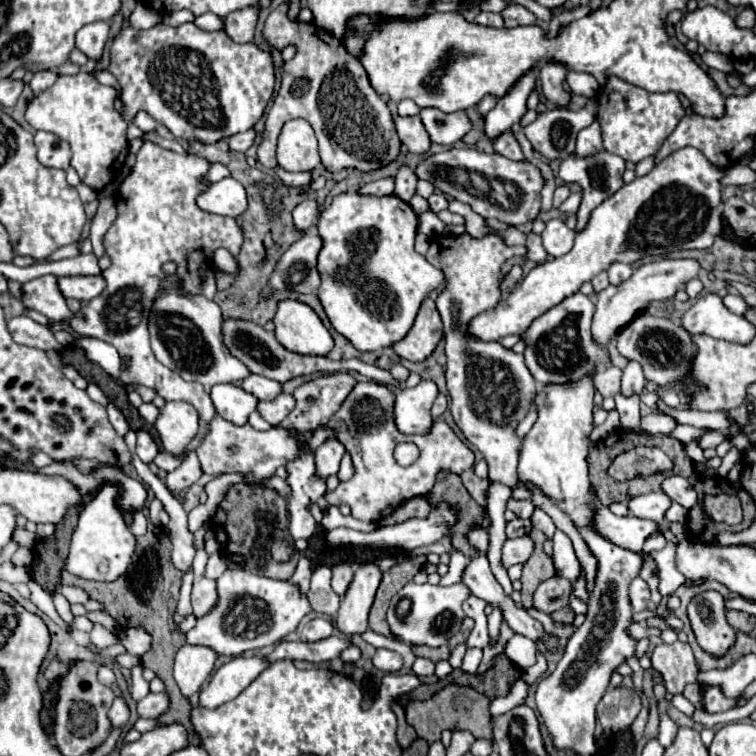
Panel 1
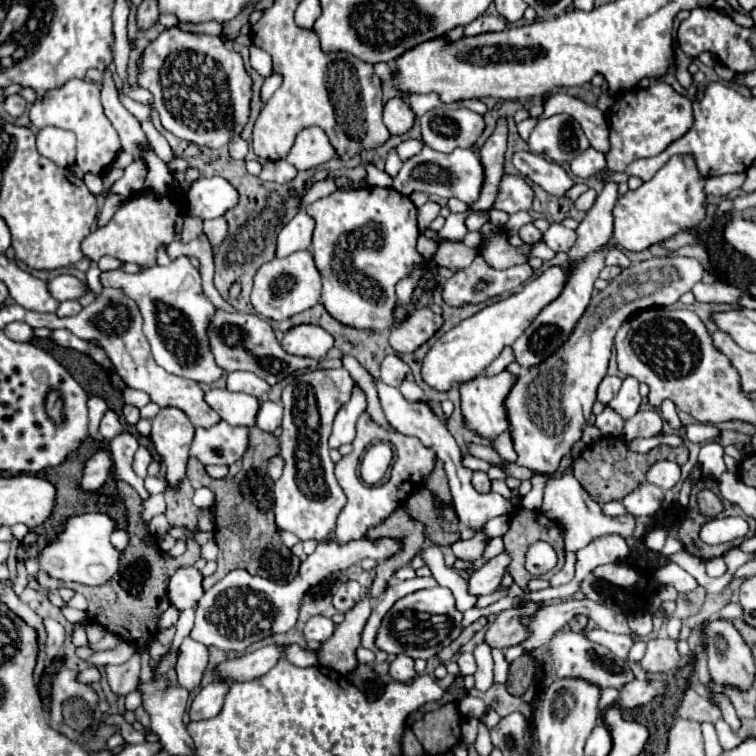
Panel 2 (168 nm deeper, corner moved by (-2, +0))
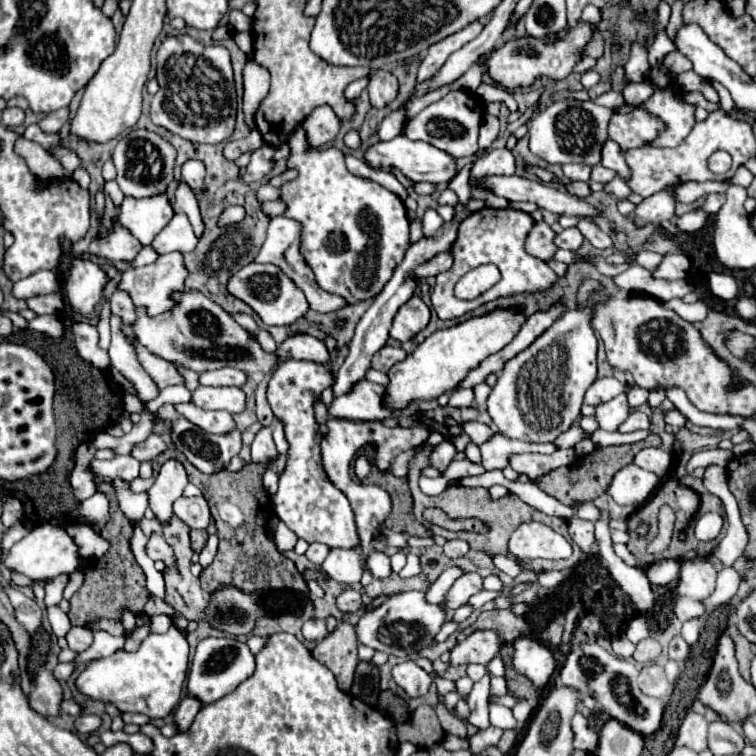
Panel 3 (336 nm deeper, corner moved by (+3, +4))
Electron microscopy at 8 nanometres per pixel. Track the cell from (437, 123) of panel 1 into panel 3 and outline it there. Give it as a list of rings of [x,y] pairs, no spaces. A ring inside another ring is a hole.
[[[450,91],[442,99],[430,103],[424,107],[418,115],[414,115],[406,127],[404,135],[414,141],[426,141],[440,151],[446,151],[450,157],[472,157],[478,151],[478,131],[484,117],[484,105],[482,99],[476,93],[464,93],[464,91]]]

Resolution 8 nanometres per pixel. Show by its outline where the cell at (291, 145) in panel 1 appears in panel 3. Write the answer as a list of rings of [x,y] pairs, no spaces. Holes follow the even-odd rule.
[[[322,105],[322,107],[314,109],[306,117],[306,121],[302,125],[306,129],[306,137],[308,137],[308,143],[312,147],[326,145],[340,131],[340,119],[336,117],[336,113],[332,111],[332,107],[328,107],[328,105]]]

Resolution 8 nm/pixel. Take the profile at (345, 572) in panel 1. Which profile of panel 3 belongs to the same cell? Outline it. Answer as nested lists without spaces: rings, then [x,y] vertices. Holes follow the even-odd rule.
[[[346,589],[346,591],[342,591],[342,595],[338,597],[336,603],[338,603],[338,609],[340,609],[342,613],[356,613],[358,609],[364,607],[360,593],[354,591],[354,589]]]

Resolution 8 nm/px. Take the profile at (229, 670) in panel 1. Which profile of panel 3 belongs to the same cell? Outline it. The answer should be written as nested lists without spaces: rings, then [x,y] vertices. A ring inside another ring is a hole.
[[[184,697],[184,699],[178,703],[178,707],[174,709],[174,717],[172,717],[178,733],[186,733],[186,731],[188,731],[188,727],[192,725],[196,713],[200,711],[200,707],[202,707],[200,701],[194,699],[194,697]]]

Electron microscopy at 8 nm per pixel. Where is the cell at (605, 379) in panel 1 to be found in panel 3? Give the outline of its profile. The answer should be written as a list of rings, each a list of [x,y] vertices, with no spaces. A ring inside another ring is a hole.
[[[604,377],[604,379],[598,379],[598,381],[592,383],[592,387],[584,395],[584,403],[596,407],[600,403],[606,403],[606,401],[614,399],[616,395],[624,393],[626,389],[628,389],[626,383],[620,383],[614,377]]]

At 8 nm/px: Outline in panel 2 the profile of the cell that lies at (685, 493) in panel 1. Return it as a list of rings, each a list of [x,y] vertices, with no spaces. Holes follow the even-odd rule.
[[[657,461],[655,465],[651,465],[651,469],[647,471],[647,481],[661,487],[661,489],[673,489],[677,485],[677,481],[681,481],[681,469],[677,463],[671,461]]]

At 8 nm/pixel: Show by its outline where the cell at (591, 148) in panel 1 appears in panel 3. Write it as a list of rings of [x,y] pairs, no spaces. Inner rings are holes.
[[[570,163],[564,165],[564,177],[568,181],[588,181],[590,179],[590,167],[584,163]]]

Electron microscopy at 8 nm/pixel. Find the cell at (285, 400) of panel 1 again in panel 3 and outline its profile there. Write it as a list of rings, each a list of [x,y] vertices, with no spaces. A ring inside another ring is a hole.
[[[264,427],[254,443],[252,443],[252,463],[258,463],[258,465],[268,465],[270,461],[276,459],[276,445],[272,441],[272,429],[270,427]]]

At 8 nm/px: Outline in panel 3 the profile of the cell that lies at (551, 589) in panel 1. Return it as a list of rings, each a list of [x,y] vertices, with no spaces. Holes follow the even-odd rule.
[[[476,631],[466,641],[458,643],[450,651],[450,663],[448,665],[470,665],[470,663],[488,665],[488,661],[498,655],[500,647],[502,647],[502,643],[500,643],[498,633]]]

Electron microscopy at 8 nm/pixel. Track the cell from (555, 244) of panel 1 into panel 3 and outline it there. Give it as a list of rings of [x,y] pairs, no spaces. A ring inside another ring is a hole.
[[[570,227],[570,229],[564,229],[560,235],[556,235],[554,243],[560,247],[560,249],[578,249],[582,245],[584,237],[582,233],[576,229],[576,227]]]

